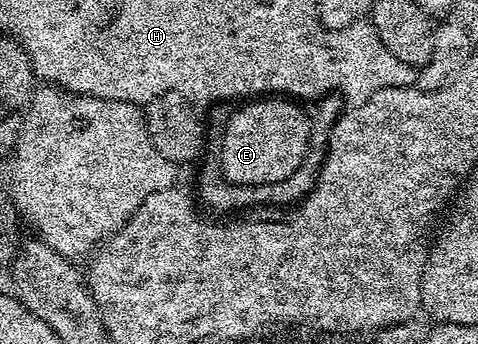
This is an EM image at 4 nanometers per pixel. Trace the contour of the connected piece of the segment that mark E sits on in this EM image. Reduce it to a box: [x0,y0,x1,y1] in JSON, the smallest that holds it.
[221,99,311,187]

